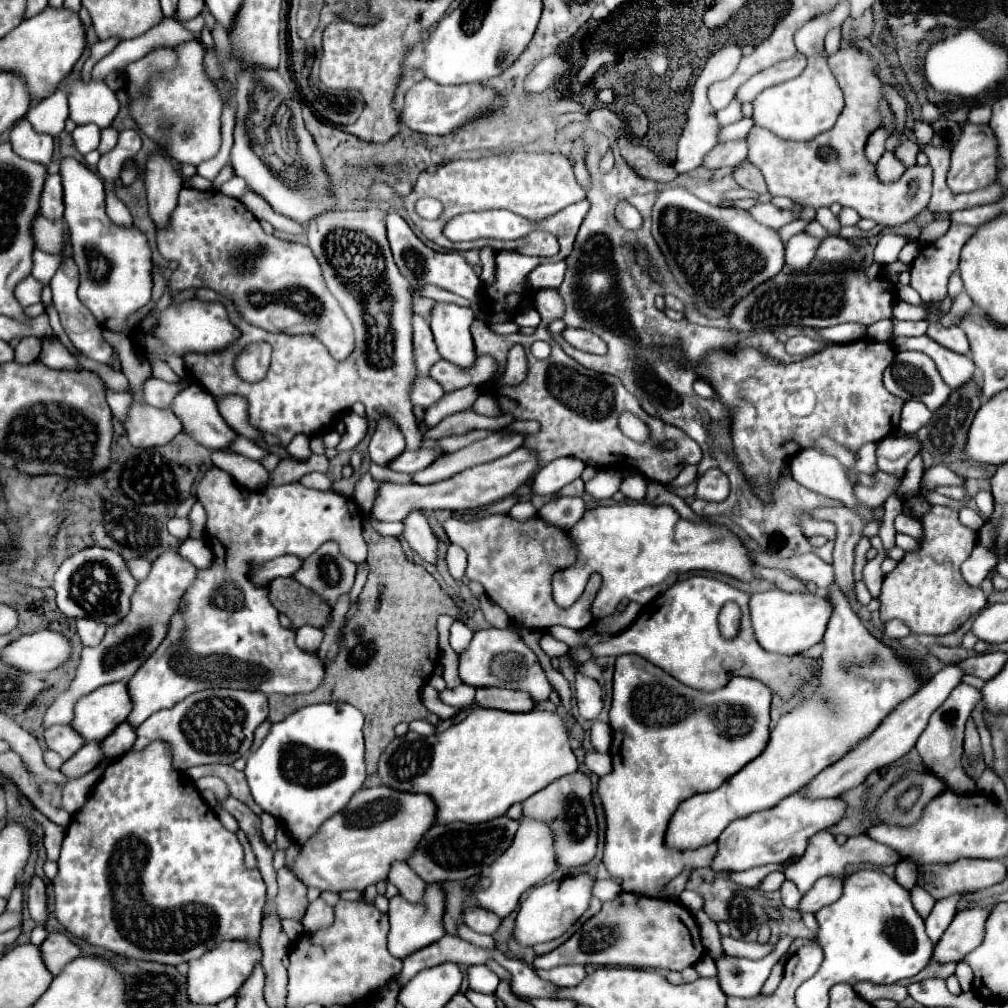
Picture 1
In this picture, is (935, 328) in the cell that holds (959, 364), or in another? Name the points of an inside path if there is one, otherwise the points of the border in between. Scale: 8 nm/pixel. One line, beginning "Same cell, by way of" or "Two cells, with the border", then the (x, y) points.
Two cells, with the border (927, 335), (942, 347), (947, 347), (950, 351), (955, 351), (962, 355), (969, 354)

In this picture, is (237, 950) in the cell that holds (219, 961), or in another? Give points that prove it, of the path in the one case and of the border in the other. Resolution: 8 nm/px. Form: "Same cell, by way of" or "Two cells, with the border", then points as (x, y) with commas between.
Same cell, by way of (228, 955)

